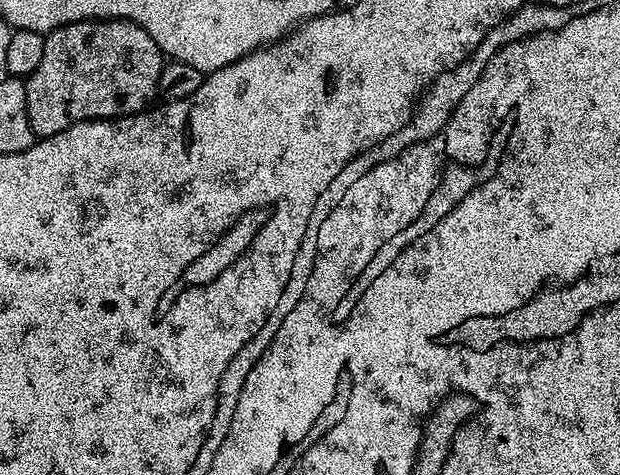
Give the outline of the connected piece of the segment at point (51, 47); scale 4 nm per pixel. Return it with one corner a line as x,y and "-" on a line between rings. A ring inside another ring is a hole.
95,18
72,22
51,30
45,35
43,61
39,68
24,79
27,88
27,120
31,120
31,132
38,138
50,138
80,122
96,118
126,118
128,114
140,114
150,109
157,98
159,72
163,65
161,49
134,22
122,18

